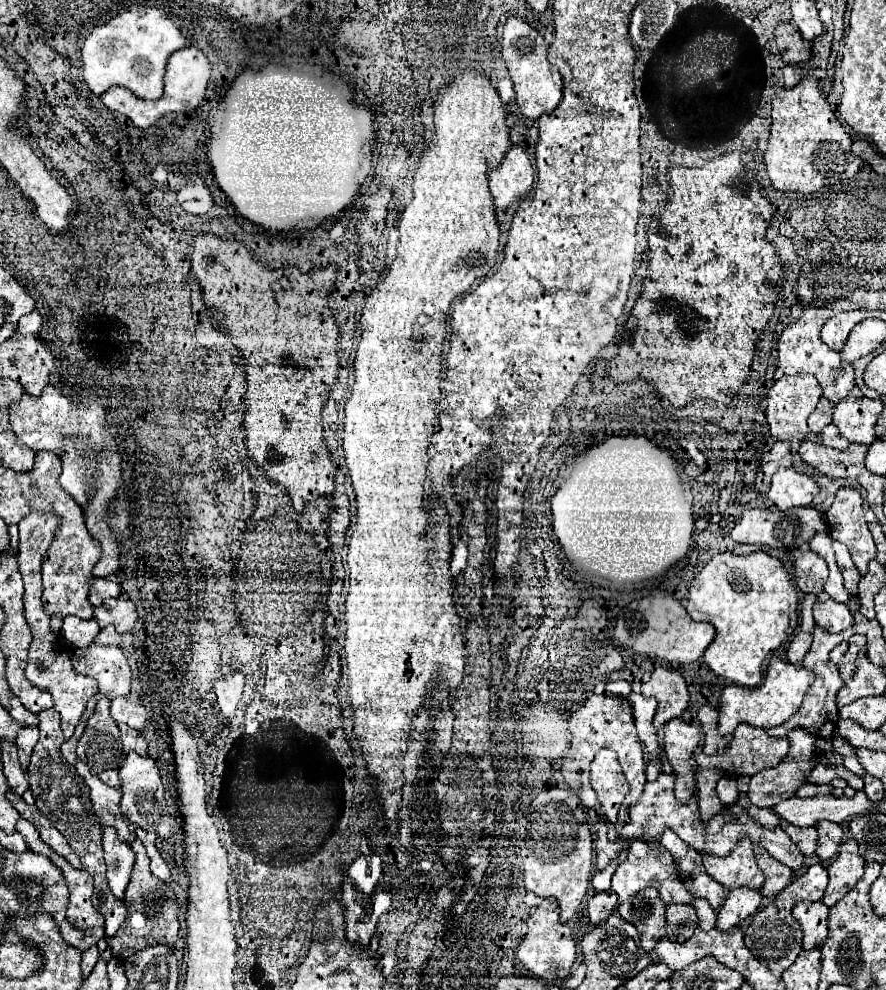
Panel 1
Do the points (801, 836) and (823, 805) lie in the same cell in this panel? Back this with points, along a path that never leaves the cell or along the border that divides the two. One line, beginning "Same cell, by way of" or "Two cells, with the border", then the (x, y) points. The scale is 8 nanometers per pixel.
Two cells, with the border (780, 819), (785, 819), (787, 820), (787, 822), (790, 822), (795, 826), (815, 827)

